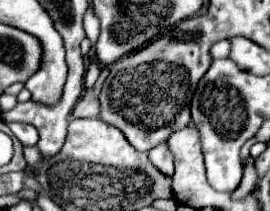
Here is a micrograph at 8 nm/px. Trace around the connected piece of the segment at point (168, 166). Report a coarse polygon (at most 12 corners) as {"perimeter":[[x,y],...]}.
{"perimeter":[[166,143],[148,153],[152,165],[166,177],[174,173]]}

